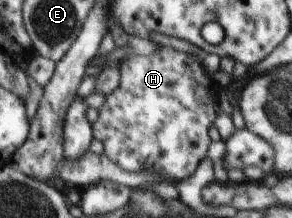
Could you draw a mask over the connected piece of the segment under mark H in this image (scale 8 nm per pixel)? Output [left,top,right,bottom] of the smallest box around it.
[92,47,221,183]

